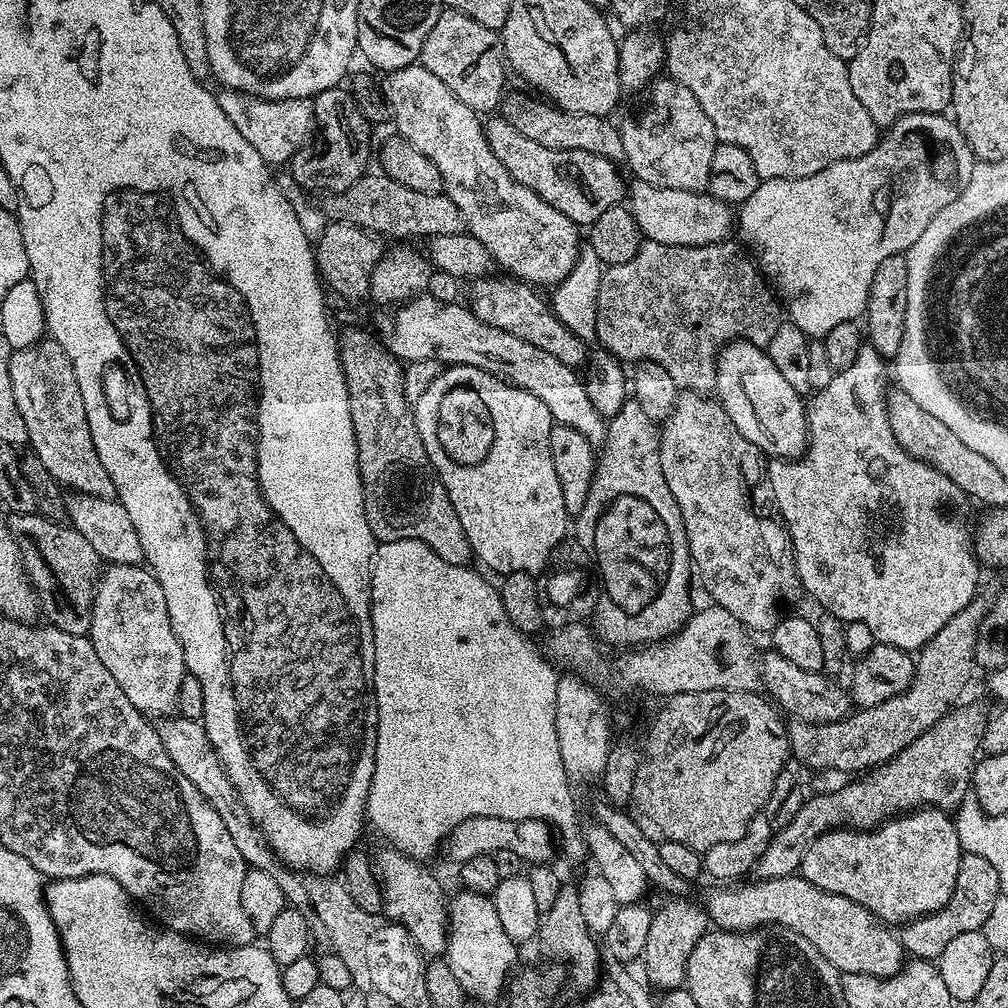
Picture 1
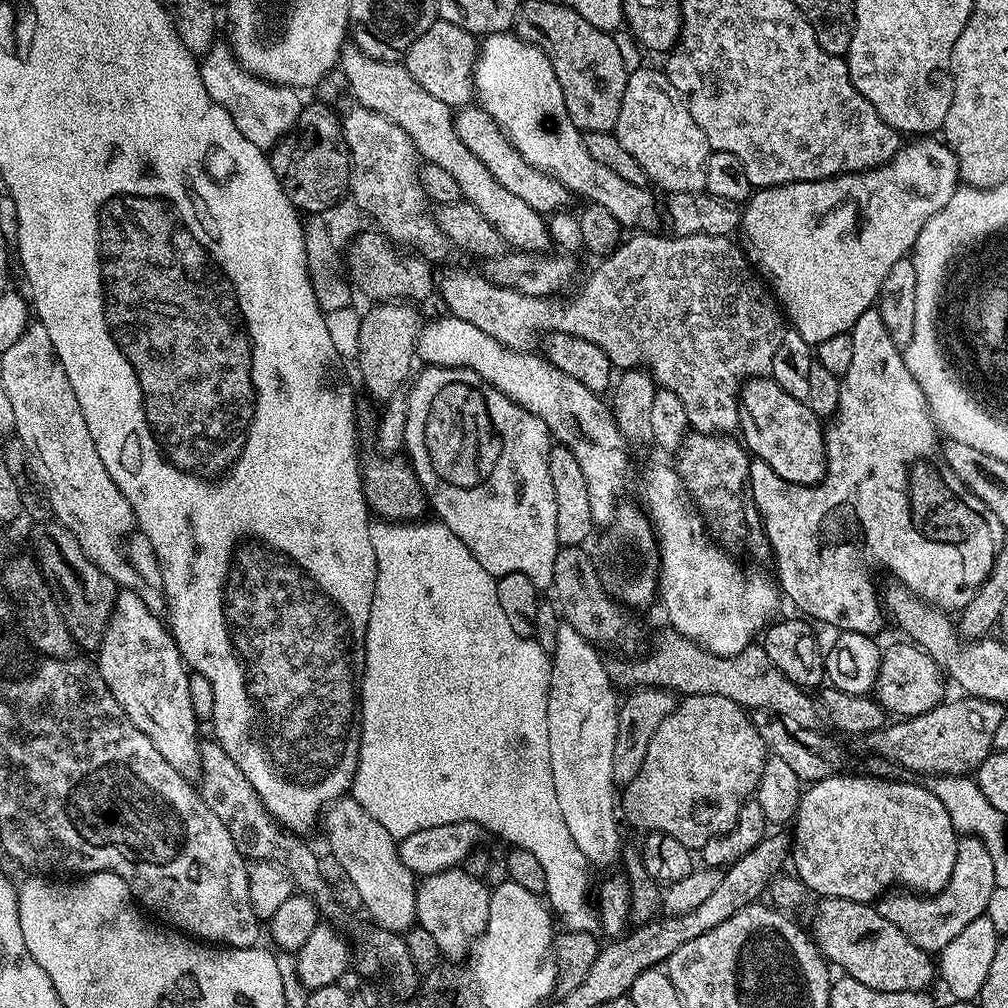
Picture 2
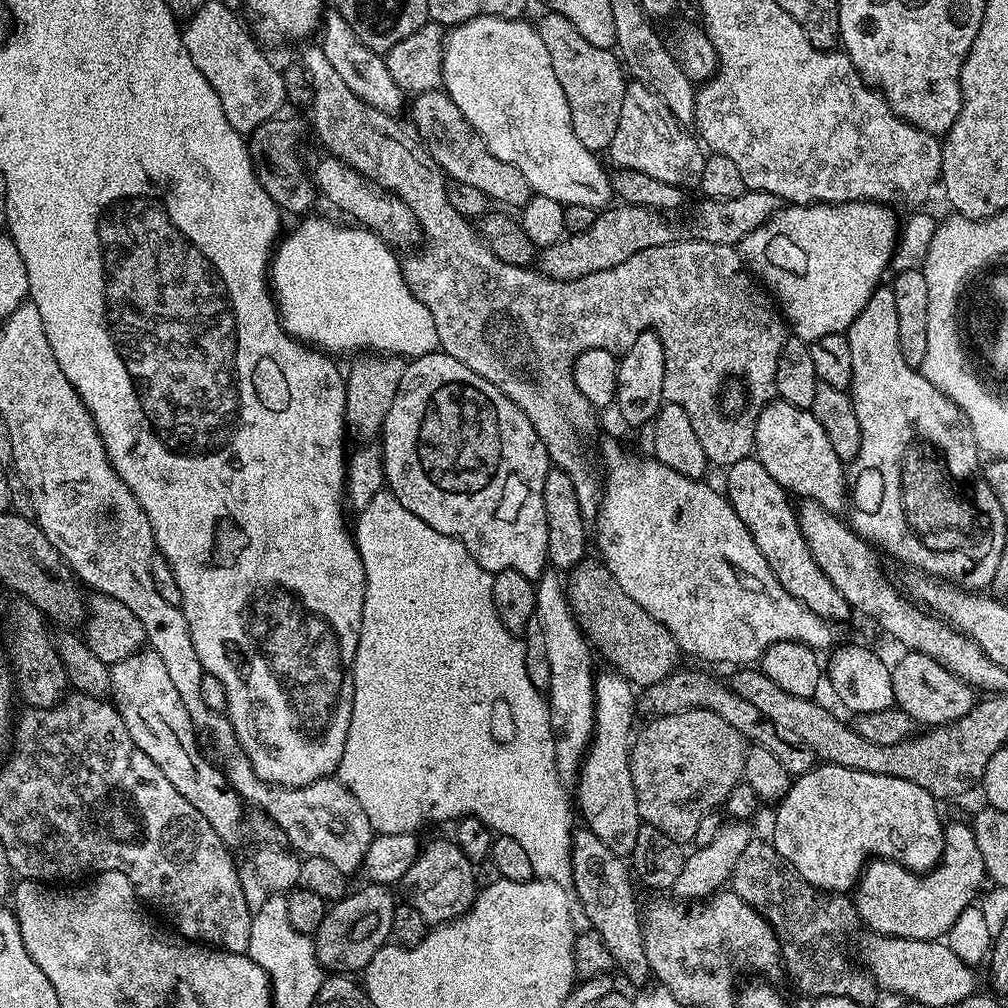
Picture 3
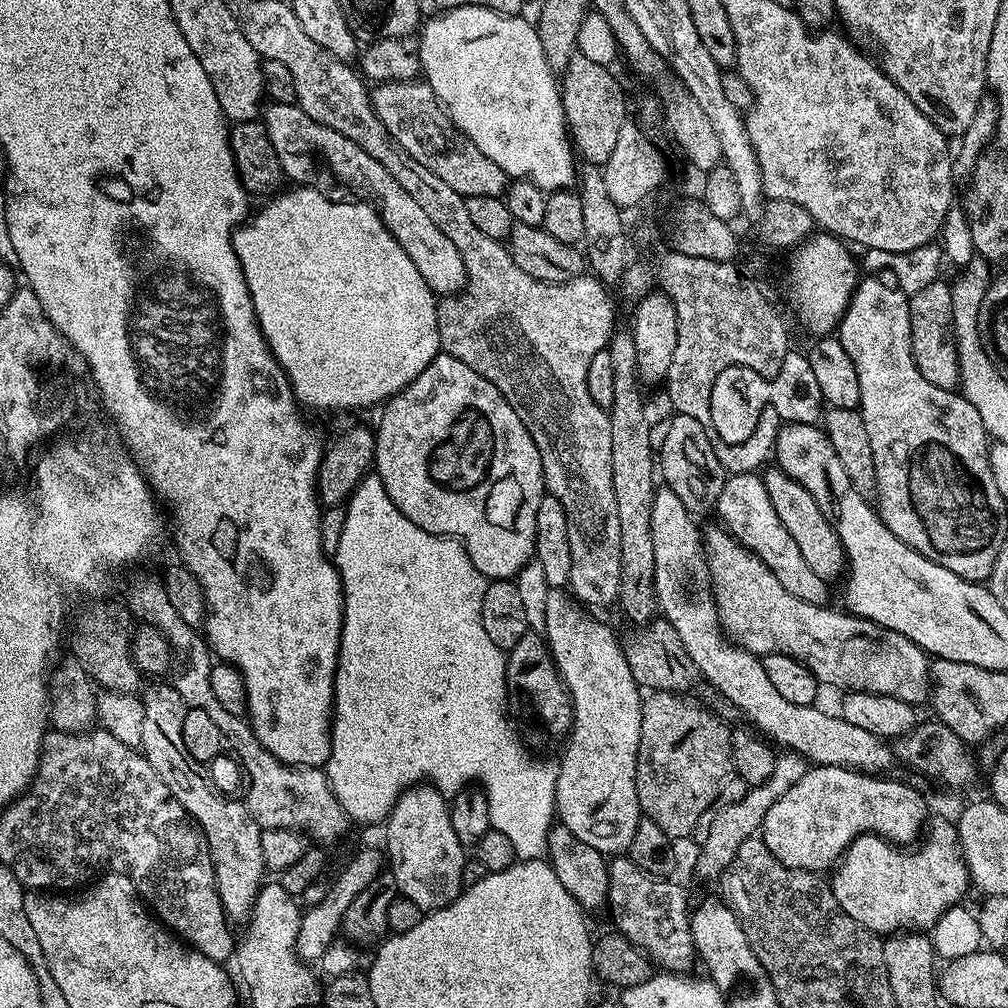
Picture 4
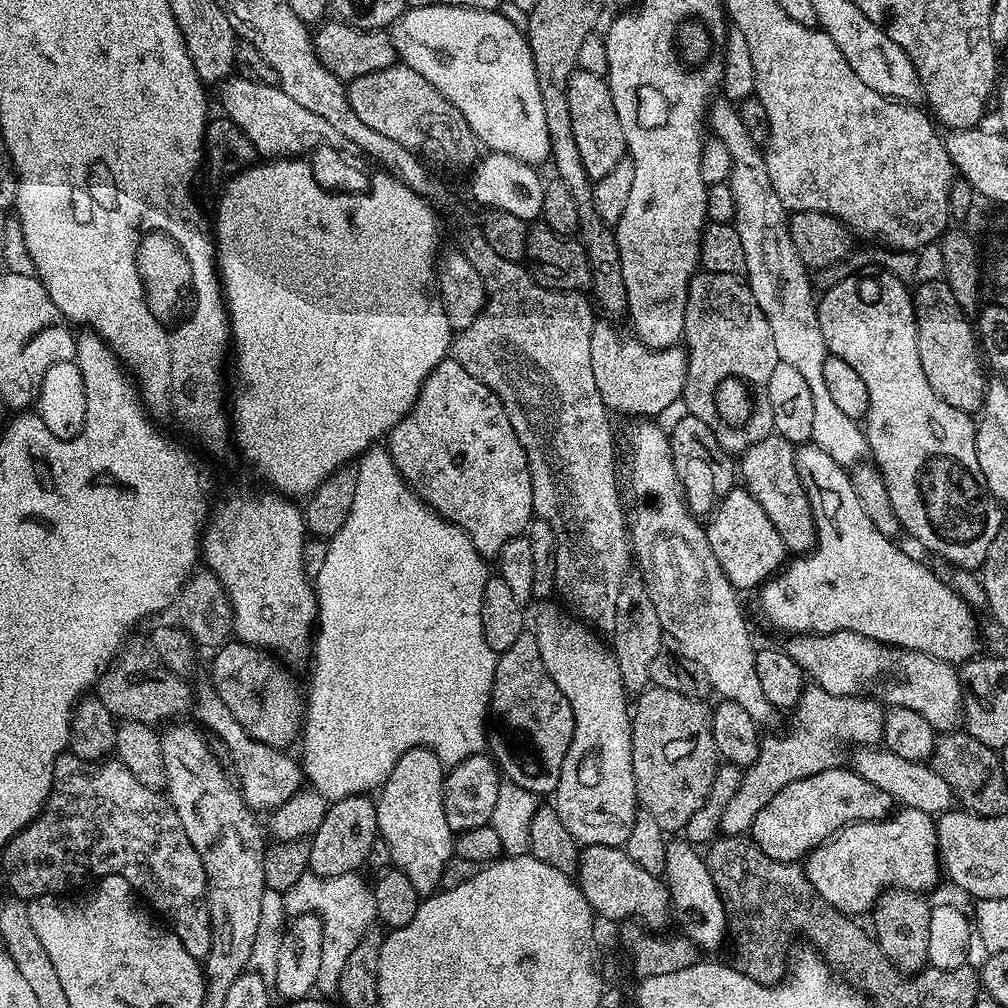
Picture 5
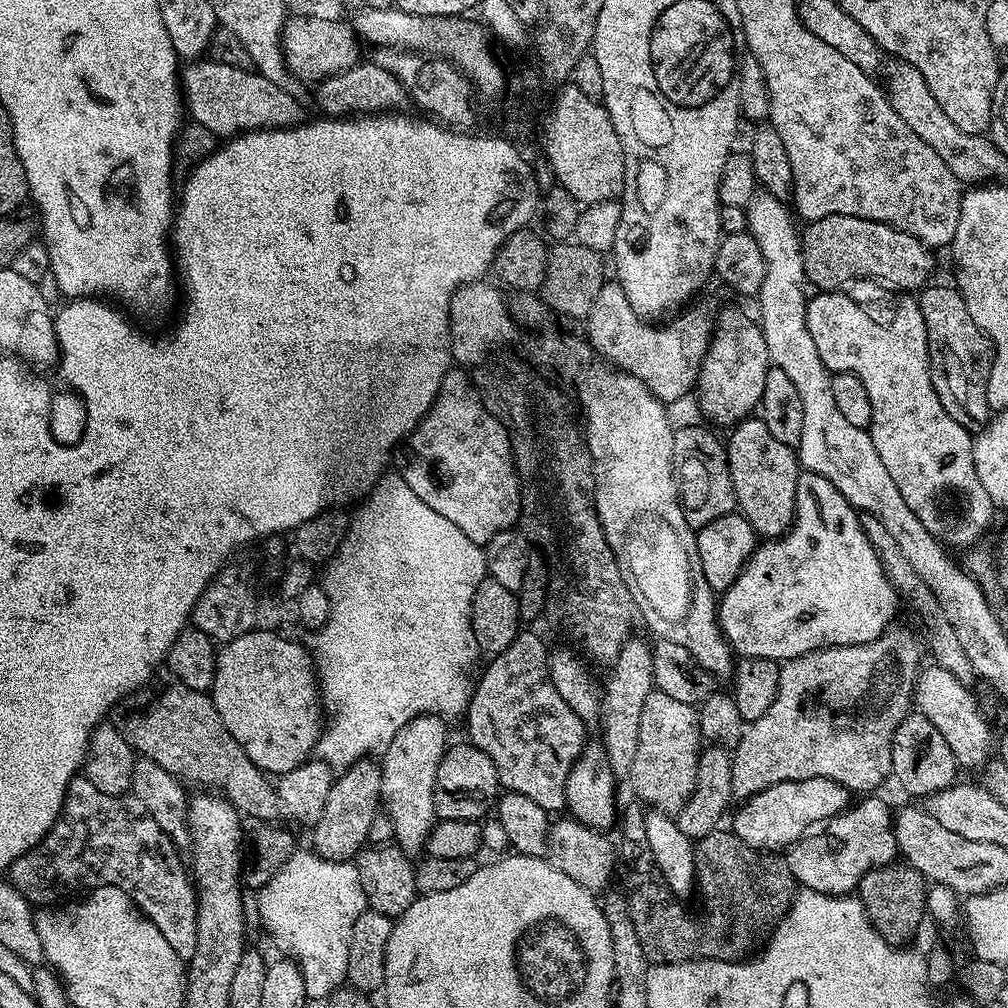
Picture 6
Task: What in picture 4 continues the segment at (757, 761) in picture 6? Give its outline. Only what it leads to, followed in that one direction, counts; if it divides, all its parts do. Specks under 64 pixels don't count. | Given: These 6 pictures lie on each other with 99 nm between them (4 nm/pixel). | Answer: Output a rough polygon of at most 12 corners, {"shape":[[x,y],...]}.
{"shape":[[781,751],[774,774],[738,802],[717,807],[696,856],[719,881],[770,806],[805,776],[809,761]]}

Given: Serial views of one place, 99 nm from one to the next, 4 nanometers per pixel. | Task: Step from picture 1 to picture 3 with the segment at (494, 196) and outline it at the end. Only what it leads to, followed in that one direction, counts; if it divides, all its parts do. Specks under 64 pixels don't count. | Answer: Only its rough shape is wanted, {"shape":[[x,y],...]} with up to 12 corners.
{"shape":[[325,11],[318,46],[342,82],[395,117],[406,93],[383,55]]}

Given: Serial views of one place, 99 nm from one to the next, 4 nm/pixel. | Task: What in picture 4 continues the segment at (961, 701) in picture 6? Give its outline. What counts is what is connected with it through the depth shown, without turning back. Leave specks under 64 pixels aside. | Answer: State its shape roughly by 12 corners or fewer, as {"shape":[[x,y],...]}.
{"shape":[[723,527],[703,537],[720,625],[821,685],[929,703],[910,638],[790,594]]}

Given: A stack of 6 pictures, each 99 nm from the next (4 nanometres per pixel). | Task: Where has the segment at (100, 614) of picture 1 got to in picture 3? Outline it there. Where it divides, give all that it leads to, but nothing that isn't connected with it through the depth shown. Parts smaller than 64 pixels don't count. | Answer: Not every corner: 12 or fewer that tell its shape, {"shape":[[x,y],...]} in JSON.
{"shape":[[162,658],[111,665],[130,738],[229,850],[245,807],[198,733]]}

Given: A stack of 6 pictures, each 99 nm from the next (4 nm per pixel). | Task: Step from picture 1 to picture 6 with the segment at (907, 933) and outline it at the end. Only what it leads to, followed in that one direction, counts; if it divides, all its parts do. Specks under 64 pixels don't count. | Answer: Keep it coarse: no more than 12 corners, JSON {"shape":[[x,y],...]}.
{"shape":[[865,795],[787,849],[801,889],[847,896],[897,859],[894,812]]}

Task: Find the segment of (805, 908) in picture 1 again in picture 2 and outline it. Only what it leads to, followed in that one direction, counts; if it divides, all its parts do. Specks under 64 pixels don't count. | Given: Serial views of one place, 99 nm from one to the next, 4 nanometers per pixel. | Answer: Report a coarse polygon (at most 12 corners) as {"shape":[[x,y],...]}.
{"shape":[[819,901],[829,965],[879,992],[922,992],[933,957],[879,907]]}

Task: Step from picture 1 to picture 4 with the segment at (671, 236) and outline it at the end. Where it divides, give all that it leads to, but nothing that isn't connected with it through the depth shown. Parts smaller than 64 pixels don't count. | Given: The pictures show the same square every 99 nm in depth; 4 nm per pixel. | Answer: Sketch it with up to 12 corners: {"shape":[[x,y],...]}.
{"shape":[[462,6],[418,32],[423,79],[509,178],[577,183],[531,19]]}

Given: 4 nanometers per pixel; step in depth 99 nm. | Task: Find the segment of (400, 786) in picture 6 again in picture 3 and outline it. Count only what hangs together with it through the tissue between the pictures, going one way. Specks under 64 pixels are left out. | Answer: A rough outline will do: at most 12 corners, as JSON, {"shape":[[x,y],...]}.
{"shape":[[451,839],[425,843],[402,889],[429,925],[476,901],[473,861]]}

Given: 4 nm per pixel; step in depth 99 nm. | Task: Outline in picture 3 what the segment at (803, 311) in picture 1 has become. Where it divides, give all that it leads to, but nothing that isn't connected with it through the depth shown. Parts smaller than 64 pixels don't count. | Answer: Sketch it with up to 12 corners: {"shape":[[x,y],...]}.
{"shape":[[788,204],[740,240],[795,339],[847,333],[895,211]]}

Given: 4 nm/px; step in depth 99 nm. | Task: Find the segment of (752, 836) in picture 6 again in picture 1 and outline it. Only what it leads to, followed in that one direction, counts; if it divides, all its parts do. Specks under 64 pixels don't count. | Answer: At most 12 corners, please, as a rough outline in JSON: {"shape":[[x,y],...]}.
{"shape":[[956,820],[829,830],[799,875],[889,926],[942,910]]}

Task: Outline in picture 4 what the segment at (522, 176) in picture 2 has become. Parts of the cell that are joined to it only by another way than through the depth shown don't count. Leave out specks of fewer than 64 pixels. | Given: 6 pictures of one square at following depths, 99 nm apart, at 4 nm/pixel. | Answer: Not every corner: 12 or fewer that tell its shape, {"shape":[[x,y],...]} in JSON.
{"shape":[[423,79],[371,89],[378,122],[462,197],[510,178]]}

